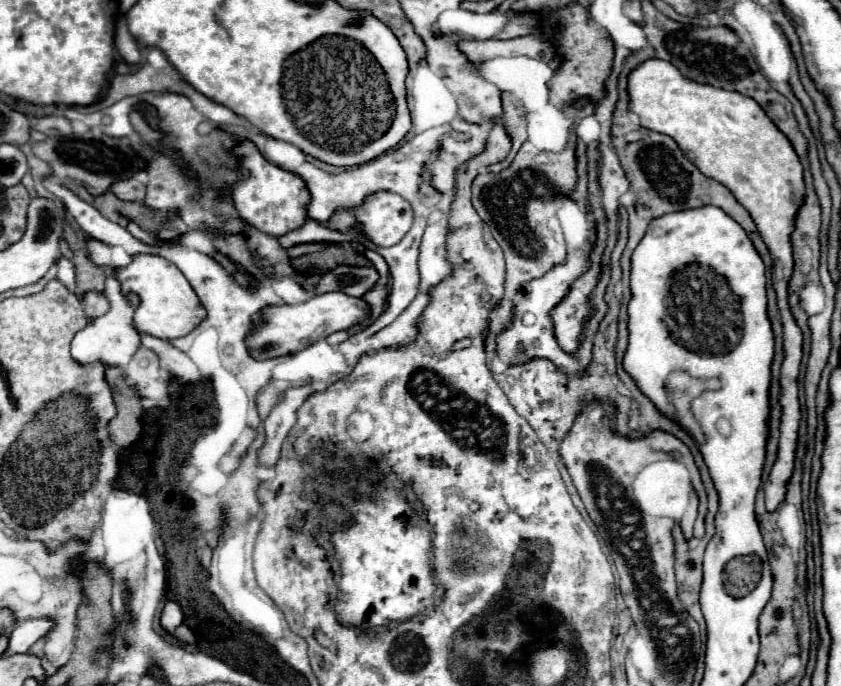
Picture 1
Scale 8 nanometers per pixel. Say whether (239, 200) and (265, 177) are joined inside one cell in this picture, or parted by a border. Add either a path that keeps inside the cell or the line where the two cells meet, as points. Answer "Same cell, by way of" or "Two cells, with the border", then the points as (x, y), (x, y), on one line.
Same cell, by way of (250, 185)

